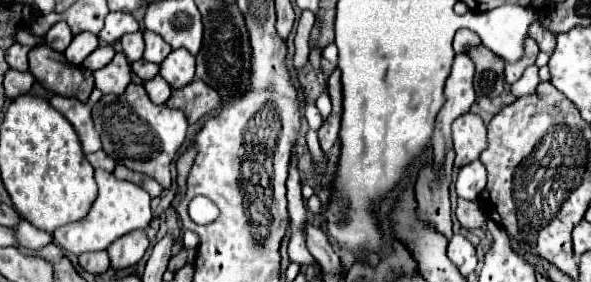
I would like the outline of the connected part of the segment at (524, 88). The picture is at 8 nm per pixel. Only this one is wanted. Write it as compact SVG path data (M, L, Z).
M534 64L534 66L528 66L528 68L524 70L522 78L520 78L514 86L510 86L510 90L512 90L512 94L518 98L518 96L532 94L534 88L536 88L536 84L540 84L540 76L538 76L538 68L536 68L536 64Z

